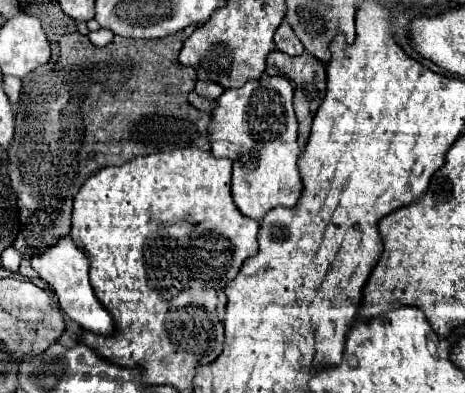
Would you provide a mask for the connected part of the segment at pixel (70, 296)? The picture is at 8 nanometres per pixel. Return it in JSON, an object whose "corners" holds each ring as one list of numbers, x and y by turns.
{"corners":[[71,237,59,239,53,247,49,247,43,255,31,259,31,267,37,271,37,275,49,283,49,287,55,291,61,311,75,323,79,323,85,331,95,335,113,335,113,317,109,311,101,305,101,301,95,297,93,287,89,283,89,261,83,251,75,247]]}

